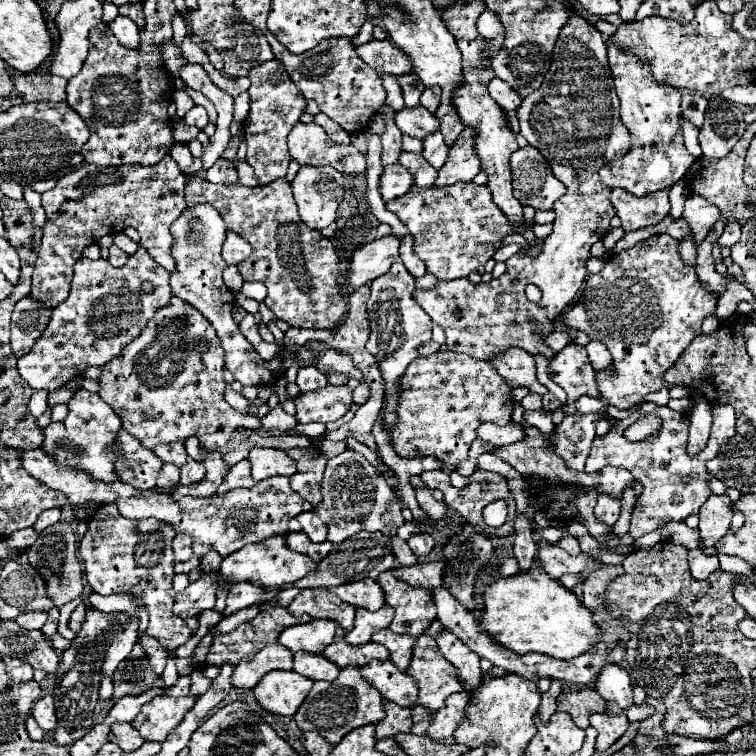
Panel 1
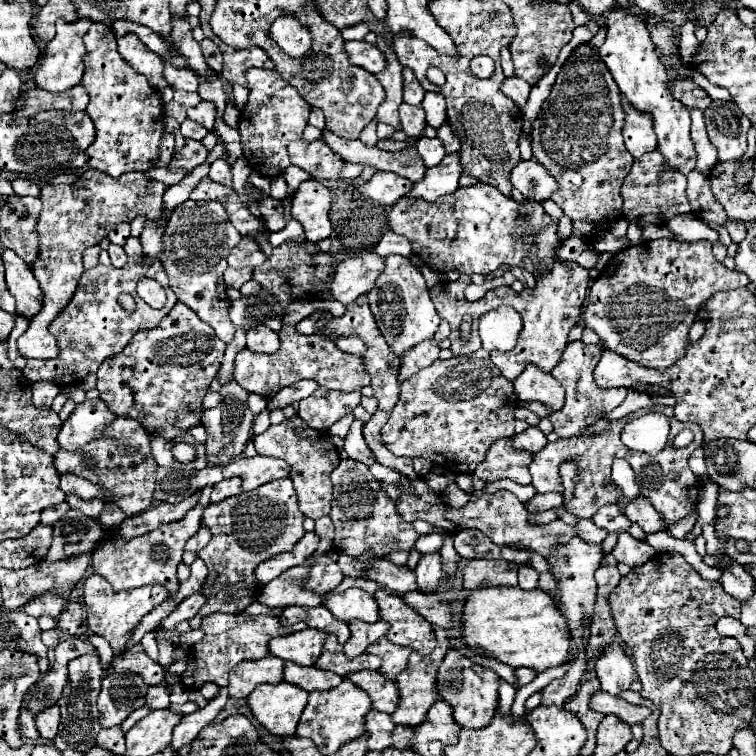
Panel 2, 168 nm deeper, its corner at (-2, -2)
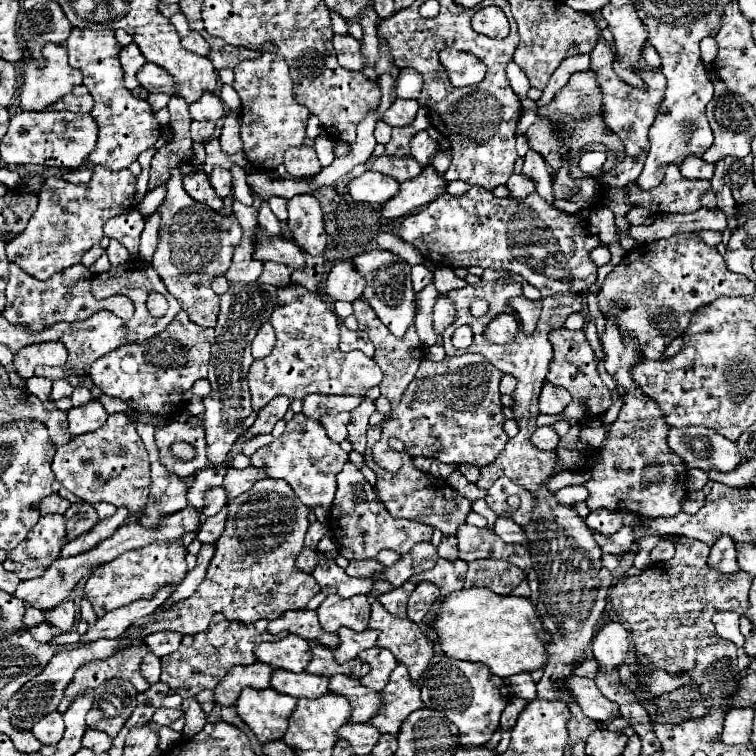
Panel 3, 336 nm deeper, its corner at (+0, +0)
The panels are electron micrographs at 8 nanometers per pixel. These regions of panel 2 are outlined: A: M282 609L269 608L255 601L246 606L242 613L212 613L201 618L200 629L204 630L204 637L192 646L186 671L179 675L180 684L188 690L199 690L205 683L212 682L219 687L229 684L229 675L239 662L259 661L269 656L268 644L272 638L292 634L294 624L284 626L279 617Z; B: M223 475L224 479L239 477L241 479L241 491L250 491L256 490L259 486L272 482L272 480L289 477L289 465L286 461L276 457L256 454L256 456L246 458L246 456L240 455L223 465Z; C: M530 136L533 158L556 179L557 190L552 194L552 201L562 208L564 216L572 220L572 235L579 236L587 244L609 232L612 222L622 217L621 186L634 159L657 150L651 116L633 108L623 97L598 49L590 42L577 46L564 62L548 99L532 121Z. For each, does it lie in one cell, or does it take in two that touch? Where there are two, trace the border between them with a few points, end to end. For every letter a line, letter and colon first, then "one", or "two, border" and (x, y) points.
A: two, border (241, 613), (251, 616), (264, 613), (273, 614), (278, 617)
B: one
C: two, border (622, 96), (621, 107), (624, 118), (621, 133), (627, 151), (634, 158)

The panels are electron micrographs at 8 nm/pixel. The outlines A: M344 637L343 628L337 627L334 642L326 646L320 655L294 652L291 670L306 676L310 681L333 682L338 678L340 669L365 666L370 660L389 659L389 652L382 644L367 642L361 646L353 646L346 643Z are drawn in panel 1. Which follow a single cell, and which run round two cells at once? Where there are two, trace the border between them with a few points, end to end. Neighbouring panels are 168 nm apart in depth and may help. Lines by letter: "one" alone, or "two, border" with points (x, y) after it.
A: two, border (321, 652), (330, 661), (339, 669)

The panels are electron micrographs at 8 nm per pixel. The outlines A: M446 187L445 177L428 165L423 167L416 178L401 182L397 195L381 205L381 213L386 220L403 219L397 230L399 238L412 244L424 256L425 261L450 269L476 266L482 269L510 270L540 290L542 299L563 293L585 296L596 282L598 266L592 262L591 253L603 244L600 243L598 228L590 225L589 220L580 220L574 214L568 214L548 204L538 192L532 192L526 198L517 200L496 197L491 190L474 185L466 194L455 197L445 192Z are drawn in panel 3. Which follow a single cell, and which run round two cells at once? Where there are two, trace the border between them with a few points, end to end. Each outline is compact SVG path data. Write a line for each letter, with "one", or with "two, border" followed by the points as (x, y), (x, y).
A: two, border (444, 192), (426, 205), (402, 218)

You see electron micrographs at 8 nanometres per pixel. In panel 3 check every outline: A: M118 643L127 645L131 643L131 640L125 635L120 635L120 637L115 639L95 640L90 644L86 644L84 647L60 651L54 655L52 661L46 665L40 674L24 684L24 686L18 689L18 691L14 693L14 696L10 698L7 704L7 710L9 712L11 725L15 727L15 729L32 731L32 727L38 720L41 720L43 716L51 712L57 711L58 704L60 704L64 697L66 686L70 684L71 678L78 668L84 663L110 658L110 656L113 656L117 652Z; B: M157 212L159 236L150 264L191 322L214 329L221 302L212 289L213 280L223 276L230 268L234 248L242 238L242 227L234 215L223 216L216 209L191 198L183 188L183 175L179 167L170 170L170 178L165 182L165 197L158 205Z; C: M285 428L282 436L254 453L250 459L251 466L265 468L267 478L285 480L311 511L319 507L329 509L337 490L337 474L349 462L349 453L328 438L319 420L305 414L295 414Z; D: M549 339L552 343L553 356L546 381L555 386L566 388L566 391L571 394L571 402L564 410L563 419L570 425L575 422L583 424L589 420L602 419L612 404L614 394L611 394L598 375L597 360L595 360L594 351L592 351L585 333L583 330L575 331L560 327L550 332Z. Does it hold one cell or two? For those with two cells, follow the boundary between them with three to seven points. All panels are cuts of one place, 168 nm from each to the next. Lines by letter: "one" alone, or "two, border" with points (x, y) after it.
A: one
B: one
C: one
D: one

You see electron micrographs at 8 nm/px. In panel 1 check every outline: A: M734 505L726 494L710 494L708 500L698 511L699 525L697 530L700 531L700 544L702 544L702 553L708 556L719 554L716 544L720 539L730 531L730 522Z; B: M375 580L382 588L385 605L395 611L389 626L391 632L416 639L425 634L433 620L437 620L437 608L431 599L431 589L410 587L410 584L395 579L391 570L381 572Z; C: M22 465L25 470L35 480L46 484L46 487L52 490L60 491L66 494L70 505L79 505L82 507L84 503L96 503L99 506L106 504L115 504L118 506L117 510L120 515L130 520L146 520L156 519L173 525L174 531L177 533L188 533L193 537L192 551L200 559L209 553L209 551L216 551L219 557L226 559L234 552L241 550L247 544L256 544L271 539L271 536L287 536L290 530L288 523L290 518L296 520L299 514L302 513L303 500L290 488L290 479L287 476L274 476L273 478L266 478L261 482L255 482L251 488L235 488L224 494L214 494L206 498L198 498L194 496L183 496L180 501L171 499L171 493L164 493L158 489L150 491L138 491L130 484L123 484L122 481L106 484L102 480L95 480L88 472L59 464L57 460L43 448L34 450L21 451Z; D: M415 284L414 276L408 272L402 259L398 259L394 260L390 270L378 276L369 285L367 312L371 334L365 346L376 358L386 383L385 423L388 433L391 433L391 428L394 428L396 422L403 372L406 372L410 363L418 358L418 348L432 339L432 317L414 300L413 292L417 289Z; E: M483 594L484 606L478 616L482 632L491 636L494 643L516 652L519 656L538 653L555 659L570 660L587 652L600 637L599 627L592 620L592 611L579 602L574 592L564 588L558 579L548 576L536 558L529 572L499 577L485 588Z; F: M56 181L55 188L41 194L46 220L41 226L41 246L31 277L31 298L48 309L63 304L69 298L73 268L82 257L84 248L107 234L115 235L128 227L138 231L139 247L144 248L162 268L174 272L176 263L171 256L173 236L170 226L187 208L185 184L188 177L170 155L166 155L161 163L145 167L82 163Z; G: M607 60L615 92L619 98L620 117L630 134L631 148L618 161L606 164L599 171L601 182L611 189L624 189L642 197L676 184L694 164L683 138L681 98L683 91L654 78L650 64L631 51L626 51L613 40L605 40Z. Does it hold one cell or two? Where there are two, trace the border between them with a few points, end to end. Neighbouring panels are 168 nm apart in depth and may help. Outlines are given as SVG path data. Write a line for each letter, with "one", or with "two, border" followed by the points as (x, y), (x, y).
A: one
B: one
C: one
D: one
E: one
F: one
G: one

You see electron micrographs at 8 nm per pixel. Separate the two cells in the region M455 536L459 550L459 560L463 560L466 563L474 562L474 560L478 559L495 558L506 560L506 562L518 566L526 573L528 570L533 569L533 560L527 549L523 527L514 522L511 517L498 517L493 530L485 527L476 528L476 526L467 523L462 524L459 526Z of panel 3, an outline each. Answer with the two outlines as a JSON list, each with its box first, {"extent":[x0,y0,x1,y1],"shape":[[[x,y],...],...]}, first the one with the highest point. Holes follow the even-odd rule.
[{"extent":[493,517,527,547],"shape":[[[498,517],[493,526],[495,532],[503,542],[519,544],[527,547],[525,533],[522,526],[511,519],[511,517]]]},{"extent":[455,524,533,572],"shape":[[[470,524],[459,526],[455,534],[459,550],[459,560],[466,563],[478,559],[501,559],[528,572],[533,569],[533,560],[530,552],[522,543],[514,544],[503,542],[493,530],[476,528]]]}]

